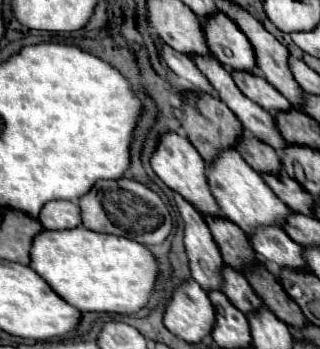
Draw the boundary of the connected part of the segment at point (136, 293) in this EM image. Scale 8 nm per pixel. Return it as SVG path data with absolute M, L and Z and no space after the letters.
M89 228L43 232L43 236L35 240L35 248L31 248L29 266L35 268L63 300L83 312L135 314L149 304L159 276L157 256L147 246L125 236L101 234Z

